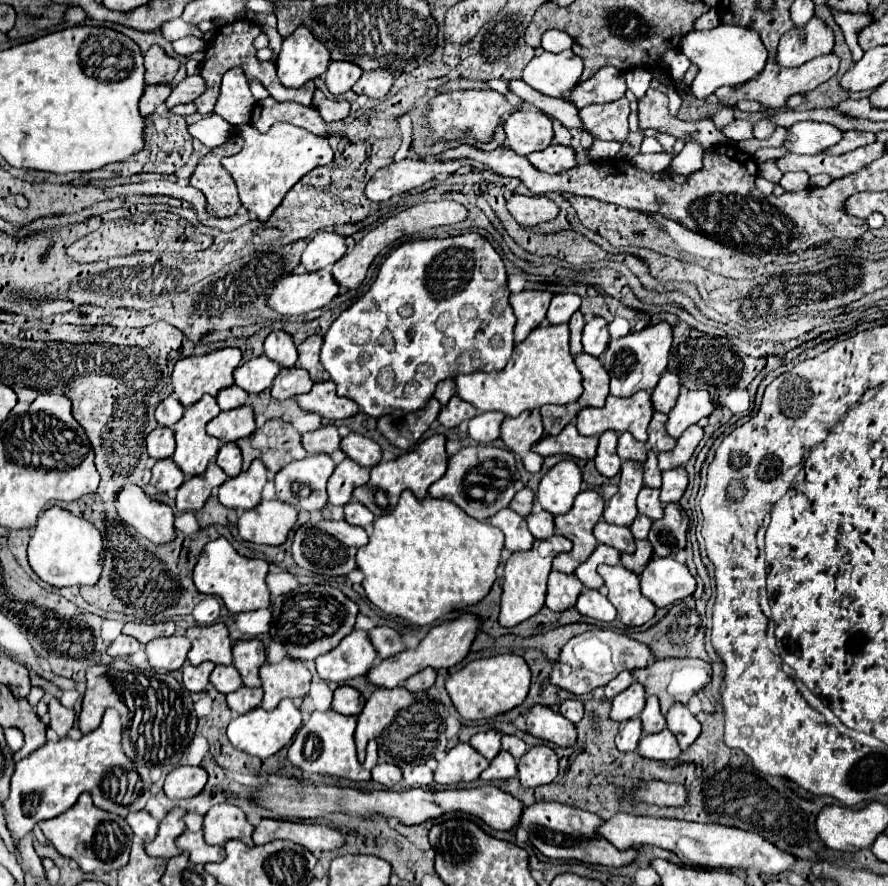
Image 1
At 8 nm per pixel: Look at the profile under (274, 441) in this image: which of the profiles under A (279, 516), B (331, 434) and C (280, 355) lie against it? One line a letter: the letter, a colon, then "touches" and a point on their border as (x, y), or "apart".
A: apart
B: touches (302, 445)
C: apart

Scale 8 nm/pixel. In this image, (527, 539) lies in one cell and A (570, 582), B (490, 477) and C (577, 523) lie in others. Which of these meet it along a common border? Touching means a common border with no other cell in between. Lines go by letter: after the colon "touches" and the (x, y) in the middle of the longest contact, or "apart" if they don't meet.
A: apart
B: touches (497, 511)
C: apart

